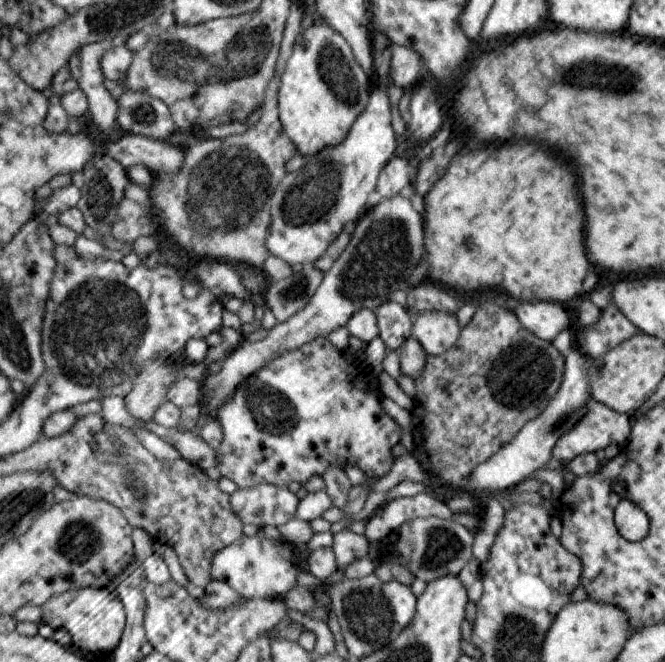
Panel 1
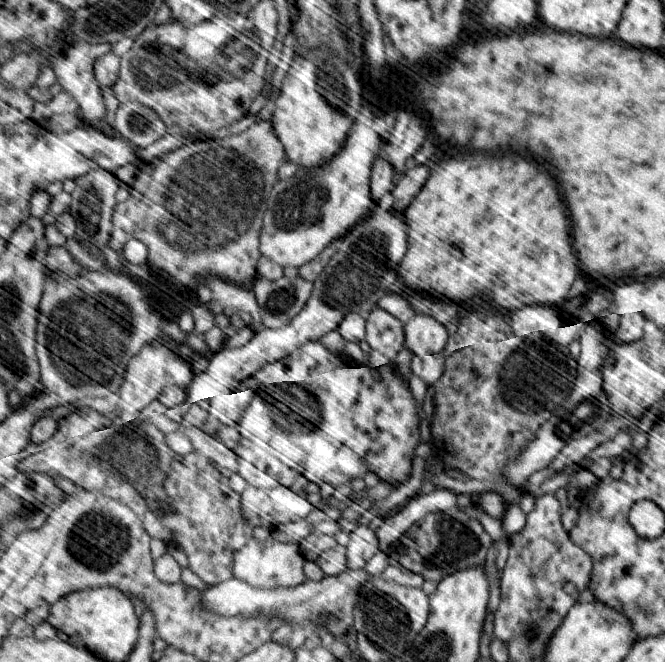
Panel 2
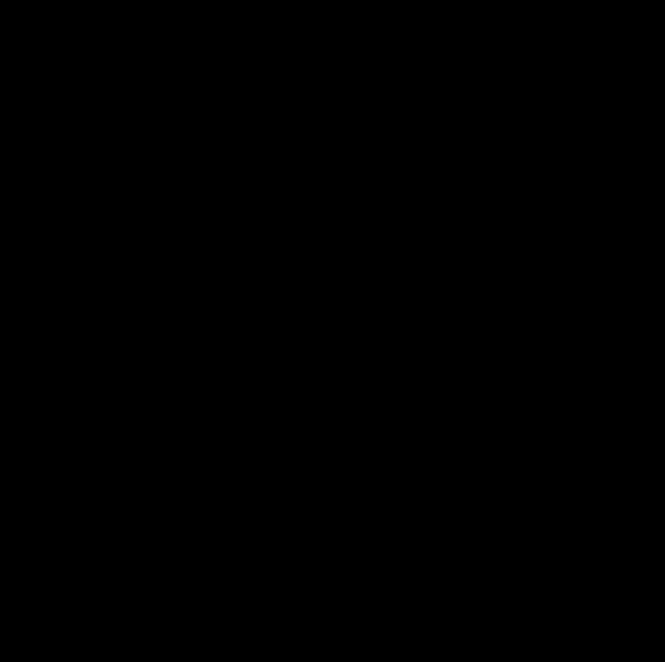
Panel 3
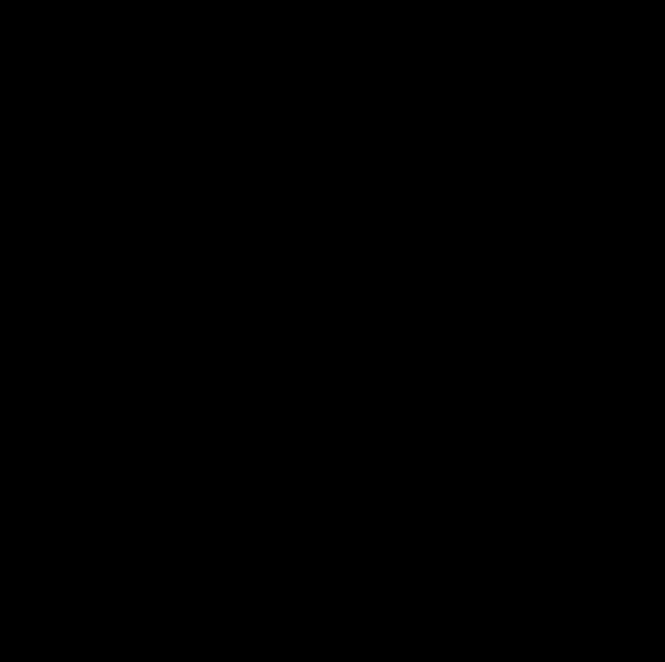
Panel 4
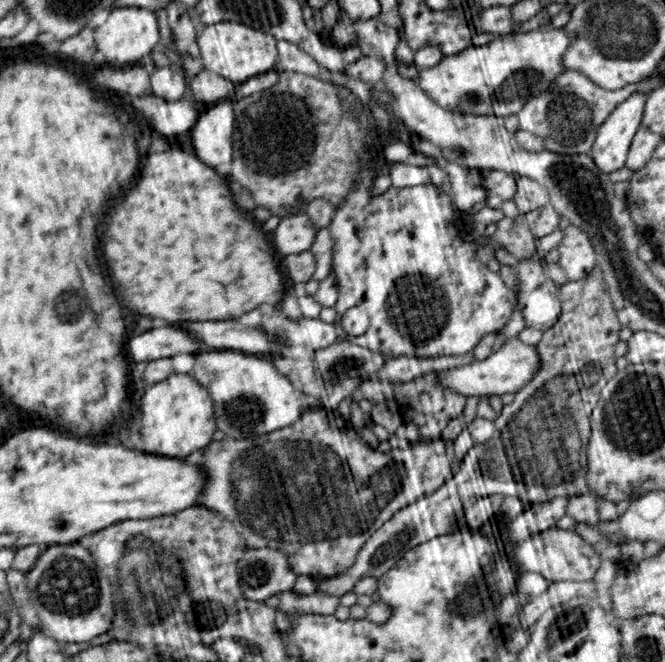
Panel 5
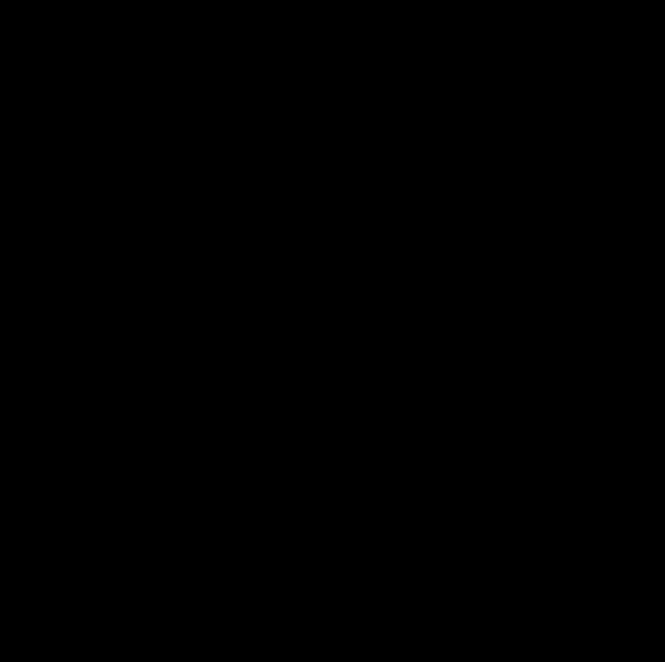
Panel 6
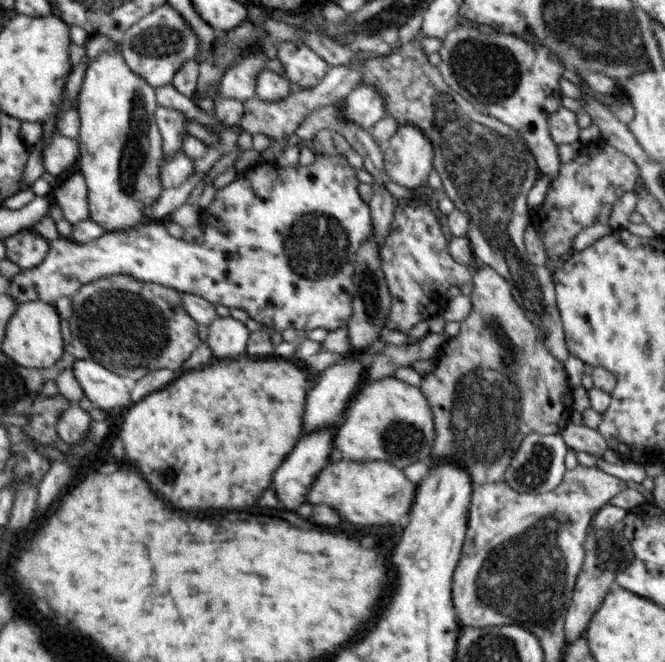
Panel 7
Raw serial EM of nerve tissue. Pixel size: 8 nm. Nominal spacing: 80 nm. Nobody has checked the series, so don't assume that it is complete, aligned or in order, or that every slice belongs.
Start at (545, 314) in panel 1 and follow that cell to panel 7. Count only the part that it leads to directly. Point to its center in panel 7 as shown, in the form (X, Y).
(104, 389)

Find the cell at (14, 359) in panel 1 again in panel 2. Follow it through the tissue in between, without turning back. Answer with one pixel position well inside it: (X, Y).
(4, 310)

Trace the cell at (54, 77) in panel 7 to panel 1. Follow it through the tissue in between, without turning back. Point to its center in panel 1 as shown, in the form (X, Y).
(585, 636)

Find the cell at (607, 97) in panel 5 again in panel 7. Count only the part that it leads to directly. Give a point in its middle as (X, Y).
(154, 45)

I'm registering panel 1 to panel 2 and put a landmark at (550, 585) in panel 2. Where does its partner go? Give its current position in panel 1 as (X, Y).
(538, 588)

